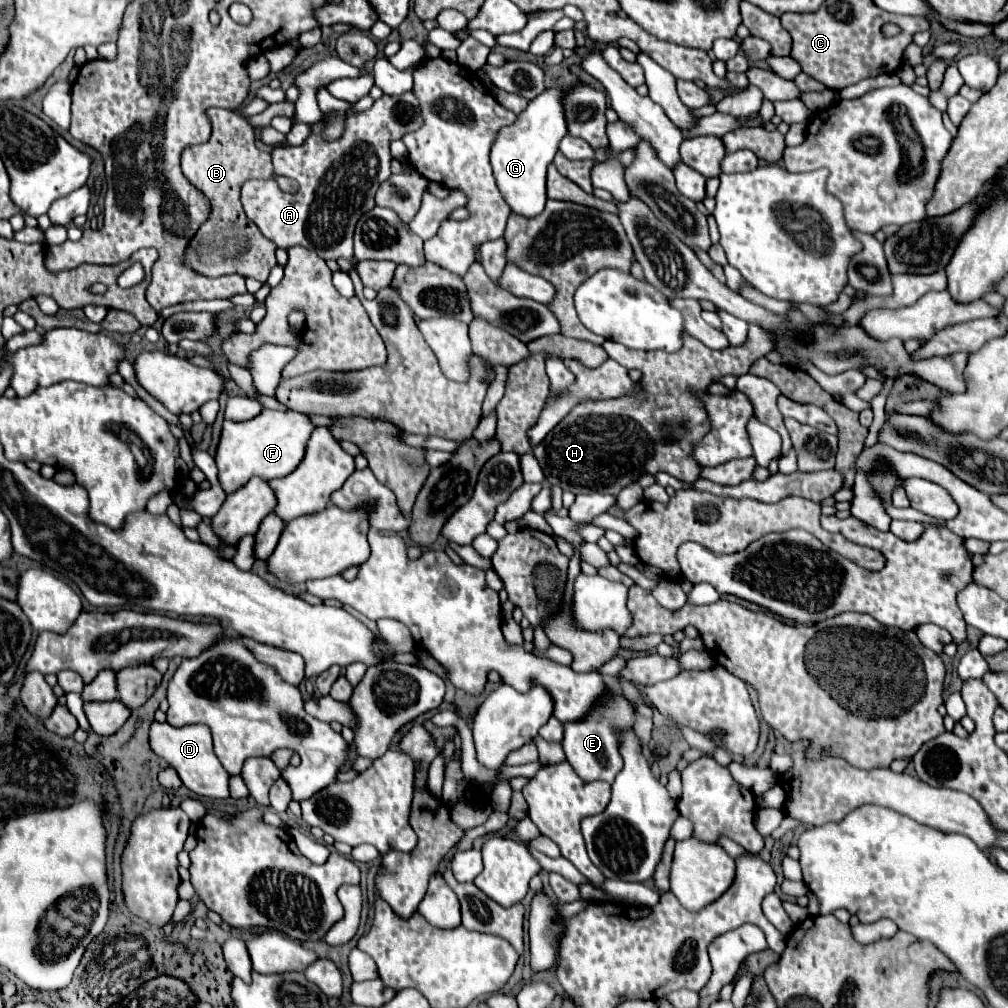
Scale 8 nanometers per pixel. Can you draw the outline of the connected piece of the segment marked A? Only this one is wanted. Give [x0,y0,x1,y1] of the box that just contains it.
[242,91,424,259]

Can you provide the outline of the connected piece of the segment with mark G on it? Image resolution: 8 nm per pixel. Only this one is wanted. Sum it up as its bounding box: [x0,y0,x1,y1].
[490,85,570,217]

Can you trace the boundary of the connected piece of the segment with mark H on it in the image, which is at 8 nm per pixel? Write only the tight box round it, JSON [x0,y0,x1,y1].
[534,323,782,495]

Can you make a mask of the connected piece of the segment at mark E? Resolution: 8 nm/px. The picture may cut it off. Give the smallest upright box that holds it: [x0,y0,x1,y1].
[562,693,636,783]

